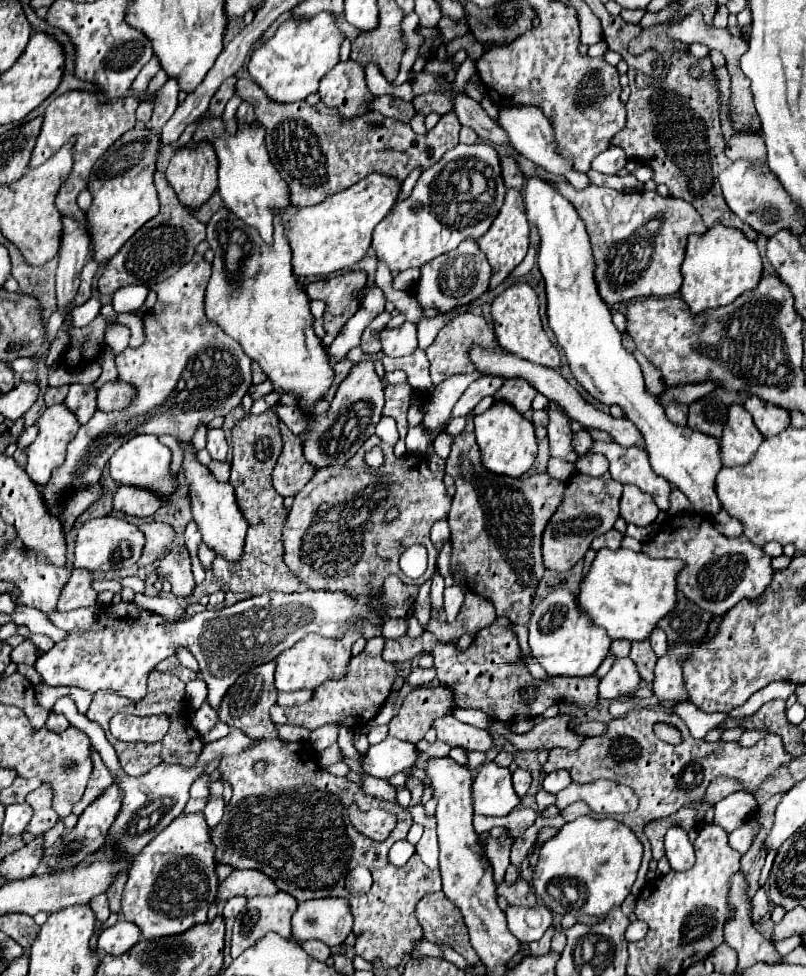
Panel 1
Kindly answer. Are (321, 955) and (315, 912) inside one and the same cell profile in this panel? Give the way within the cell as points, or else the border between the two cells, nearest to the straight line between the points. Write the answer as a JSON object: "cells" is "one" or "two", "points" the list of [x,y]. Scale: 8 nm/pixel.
{"cells":"two","points":[[301,942],[309,940],[323,941],[332,949]]}

